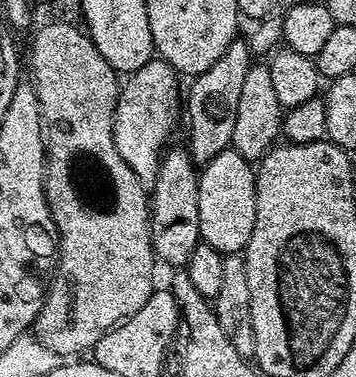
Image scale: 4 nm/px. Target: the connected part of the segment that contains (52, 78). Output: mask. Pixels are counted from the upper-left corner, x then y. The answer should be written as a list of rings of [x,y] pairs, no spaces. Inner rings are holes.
[[[52,20],[51,25],[43,25],[39,30],[34,30],[35,38],[31,41],[31,77],[30,80],[37,91],[37,99],[40,105],[48,114],[59,113],[59,134],[52,140],[49,145],[49,160],[47,163],[47,202],[51,208],[51,214],[55,220],[55,226],[59,232],[59,263],[57,266],[58,280],[63,280],[63,289],[67,293],[48,292],[47,298],[43,301],[43,306],[39,312],[33,326],[33,336],[49,348],[50,351],[59,353],[64,359],[70,358],[72,355],[83,355],[86,351],[94,350],[97,339],[101,339],[101,335],[105,335],[115,325],[120,323],[127,317],[133,316],[137,311],[141,311],[141,307],[145,307],[145,303],[151,297],[153,290],[156,288],[155,282],[155,265],[157,266],[157,258],[154,249],[151,248],[151,211],[149,208],[149,193],[142,182],[139,181],[137,175],[134,174],[132,167],[125,163],[125,159],[121,159],[121,154],[117,151],[117,144],[114,142],[114,113],[118,105],[119,92],[121,88],[121,77],[114,67],[105,61],[105,58],[97,47],[88,37],[79,25],[66,25],[60,21]]]

